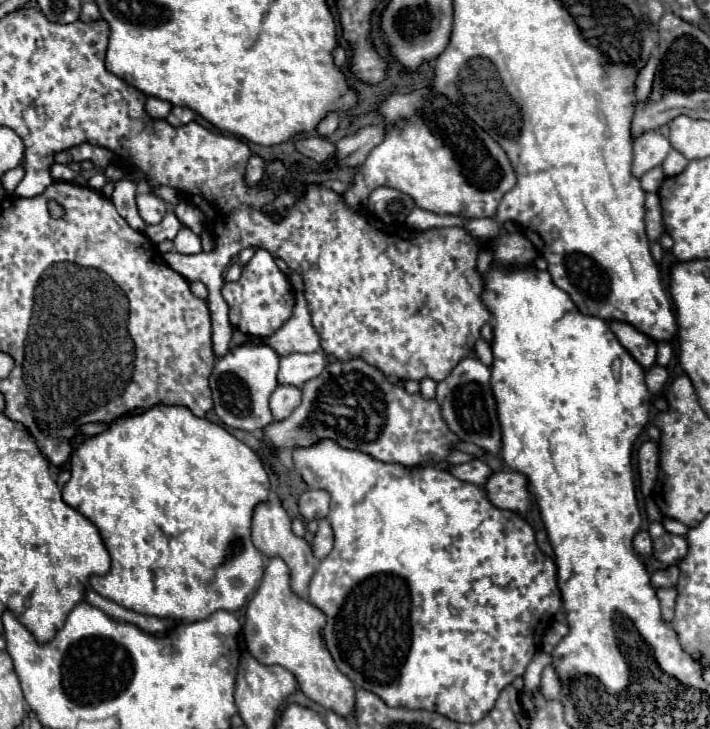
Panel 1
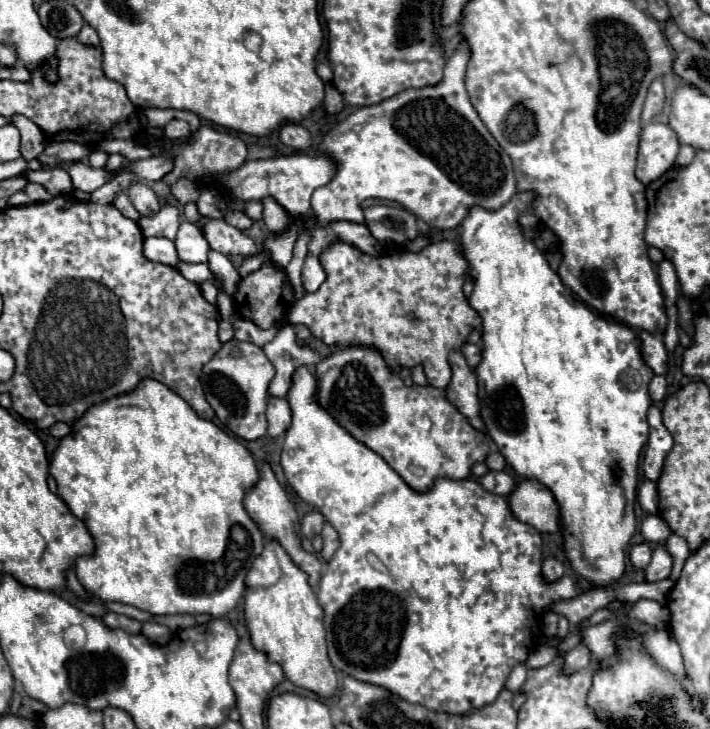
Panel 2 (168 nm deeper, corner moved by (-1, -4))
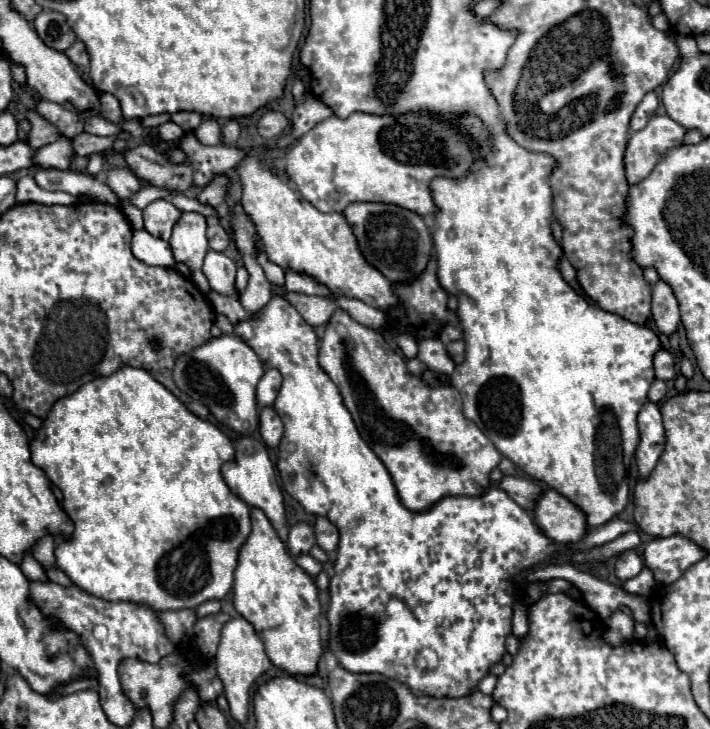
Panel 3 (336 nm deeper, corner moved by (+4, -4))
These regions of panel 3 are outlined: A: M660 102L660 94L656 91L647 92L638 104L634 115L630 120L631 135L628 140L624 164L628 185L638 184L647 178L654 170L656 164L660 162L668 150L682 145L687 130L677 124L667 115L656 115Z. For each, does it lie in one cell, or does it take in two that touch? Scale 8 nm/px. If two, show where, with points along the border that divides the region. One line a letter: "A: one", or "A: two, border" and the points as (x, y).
A: two, border (655, 115), (644, 127), (631, 131)

